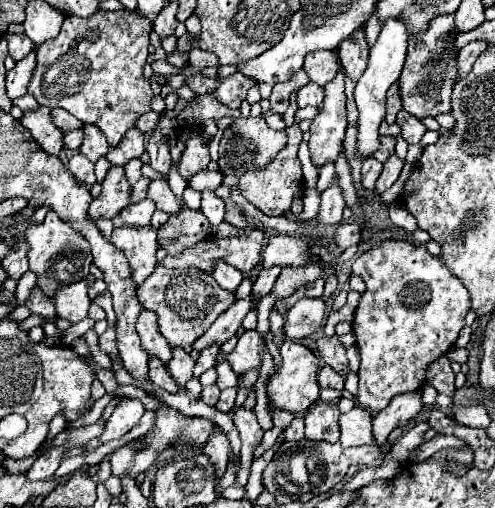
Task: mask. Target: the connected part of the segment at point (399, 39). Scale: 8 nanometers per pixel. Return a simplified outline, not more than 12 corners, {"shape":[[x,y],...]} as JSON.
{"shape":[[387,20],[355,86],[355,154],[381,148],[385,94],[399,80],[407,34]]}

